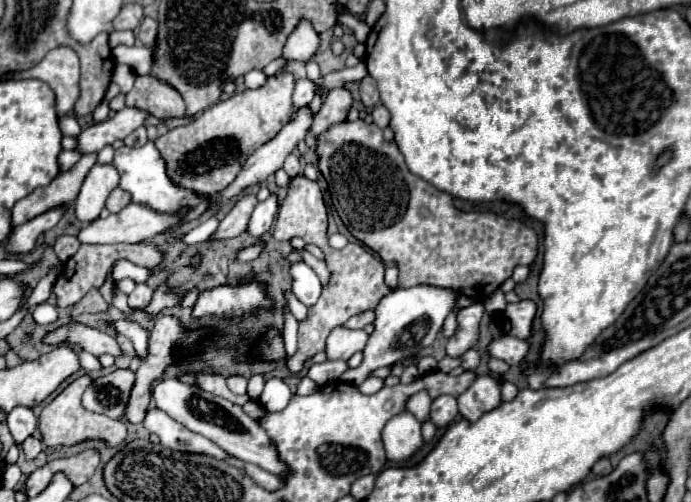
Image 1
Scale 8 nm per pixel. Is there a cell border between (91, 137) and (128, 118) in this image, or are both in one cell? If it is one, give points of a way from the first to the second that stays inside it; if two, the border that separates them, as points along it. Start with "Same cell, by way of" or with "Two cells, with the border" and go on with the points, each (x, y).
Same cell, by way of (98, 134)

